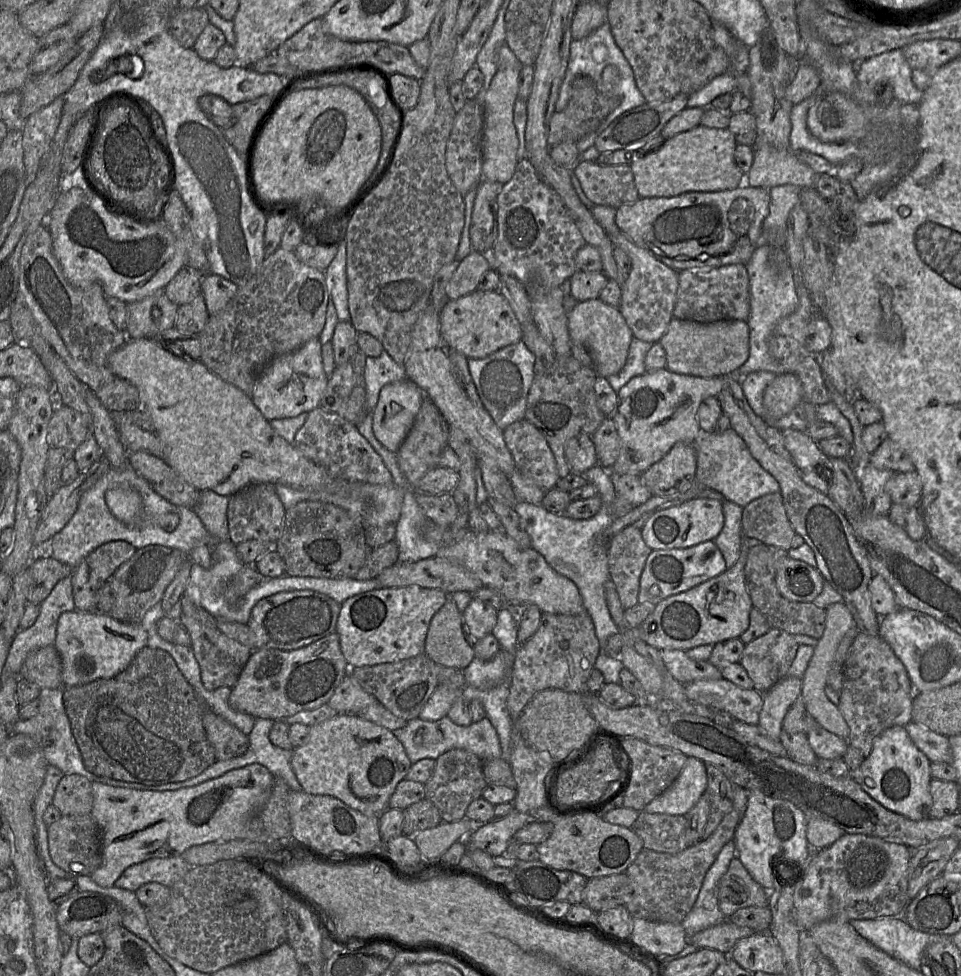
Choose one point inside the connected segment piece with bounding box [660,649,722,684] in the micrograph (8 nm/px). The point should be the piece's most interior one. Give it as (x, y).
(684, 669)

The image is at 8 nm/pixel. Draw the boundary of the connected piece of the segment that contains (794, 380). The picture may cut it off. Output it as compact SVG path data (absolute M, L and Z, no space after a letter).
M794 373L777 374L766 387L763 396L767 424L786 416L798 404L804 403L802 385Z

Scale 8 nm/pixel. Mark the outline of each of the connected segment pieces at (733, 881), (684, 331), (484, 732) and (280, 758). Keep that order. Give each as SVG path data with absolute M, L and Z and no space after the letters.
M737 856L719 881L717 898L726 919L742 908L769 907L769 892L752 878Z
M673 317L658 341L666 353L668 370L701 378L735 374L749 356L750 333L746 320L728 319L715 322L696 322Z
M448 716L437 721L427 721L417 717L407 721L403 728L392 731L392 733L403 745L411 764L422 759L436 760L440 755L451 749L467 750L482 760L501 758L499 738L488 717L478 722L472 722L468 726L457 725Z
M255 718L254 727L250 732L250 734L248 735L249 749L244 755L231 758L228 760L224 760L224 761L216 761L214 764L212 764L202 773L200 773L199 775L191 779L188 779L182 782L175 782L175 783L169 783L164 785L143 785L143 784L129 783L129 782L115 780L115 779L114 781L106 779L106 783L107 785L113 786L113 787L129 788L129 789L135 789L140 791L175 791L181 788L194 787L208 780L218 778L230 770L239 769L251 764L260 764L266 767L272 773L274 778L282 779L288 785L291 791L302 791L302 787L297 781L297 778L291 768L291 758L293 755L293 750L285 750L285 749L279 748L273 745L269 740L269 733L273 724L274 724L274 720Z

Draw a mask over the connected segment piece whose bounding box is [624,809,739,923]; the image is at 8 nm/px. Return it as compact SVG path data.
M732 809L706 840L698 841L680 853L659 853L643 848L624 872L633 884L633 895L625 905L632 918L681 923L695 903L707 871L723 846L733 839L738 823L738 814Z

